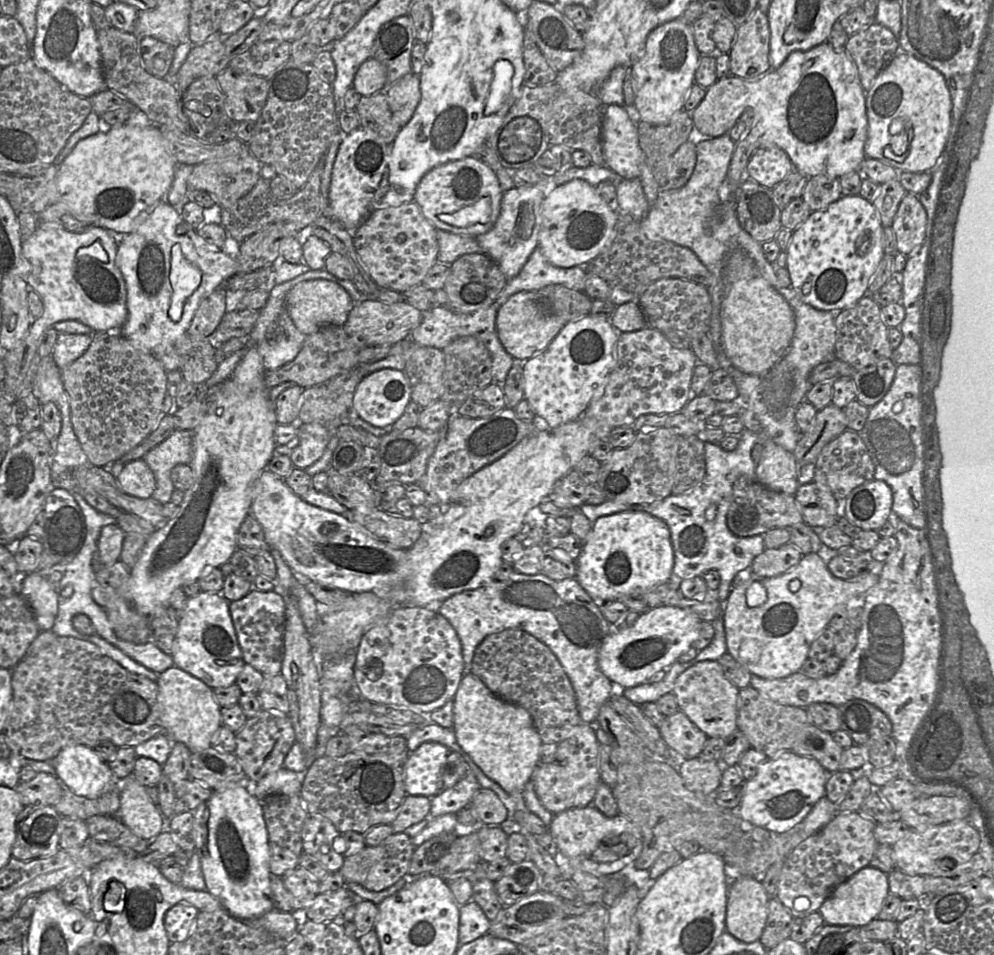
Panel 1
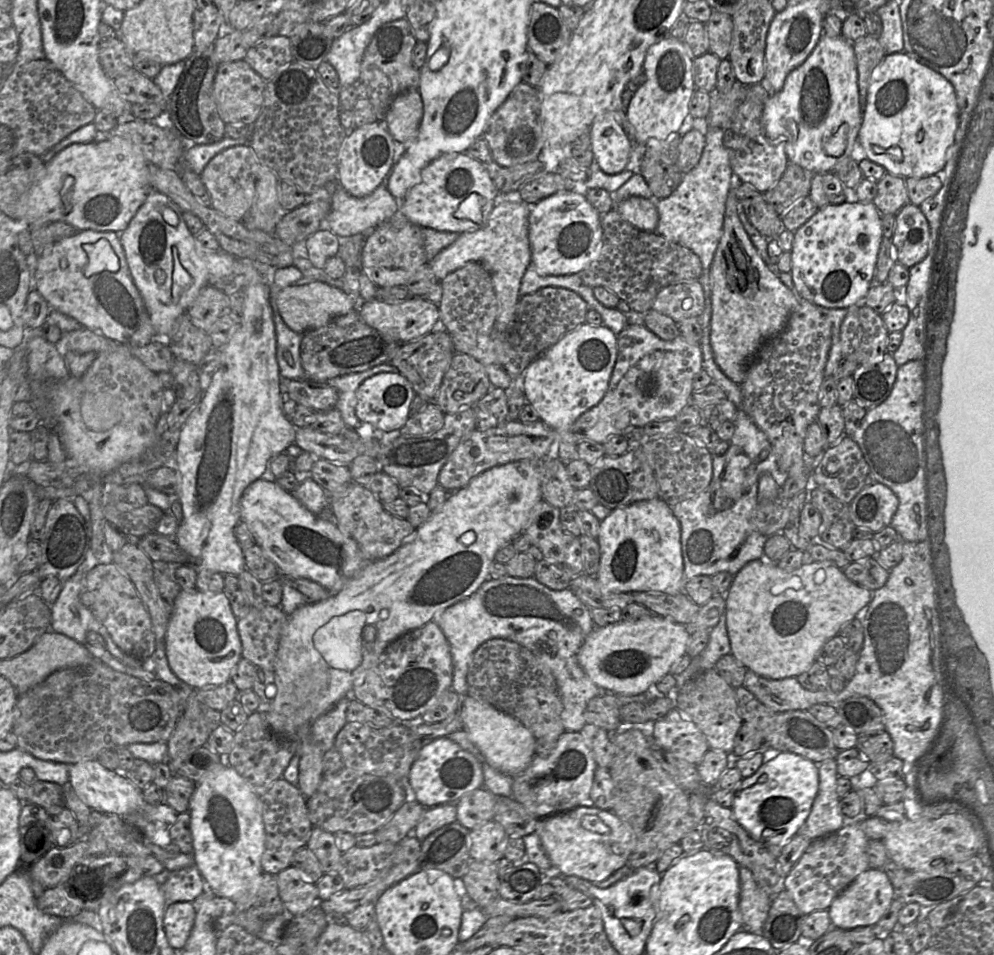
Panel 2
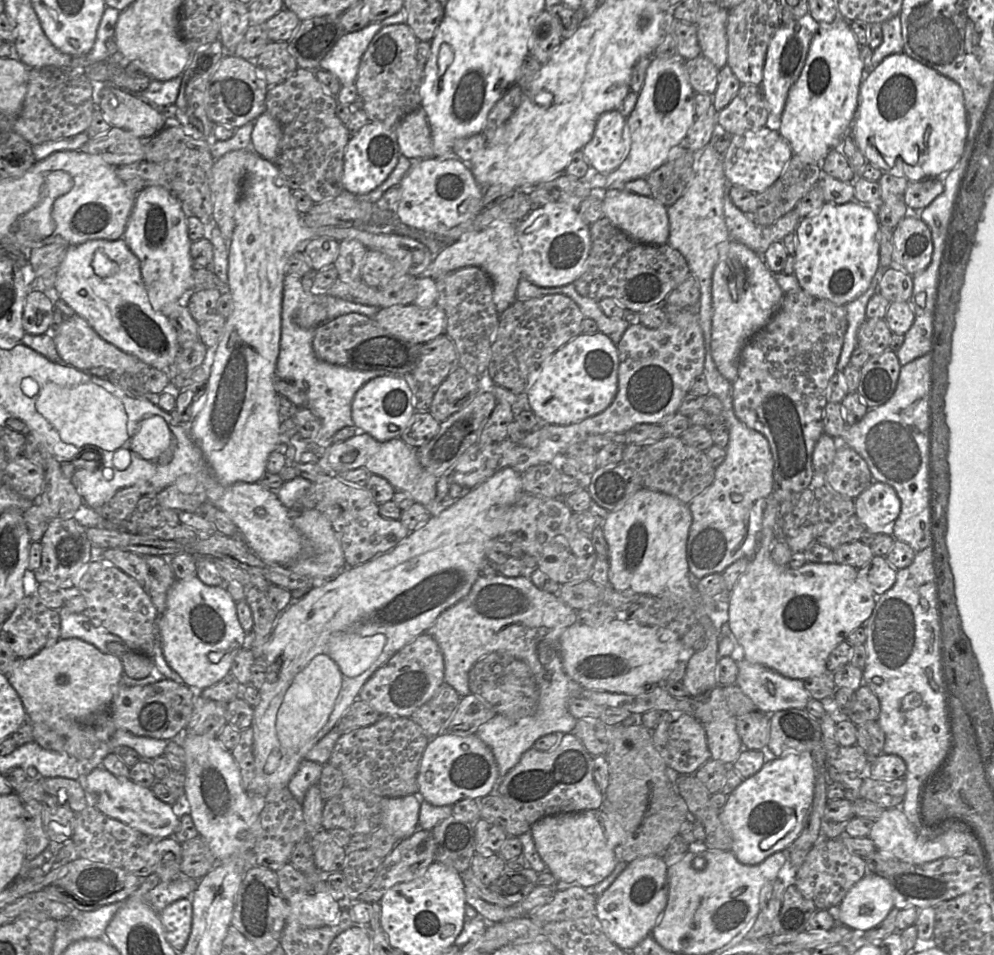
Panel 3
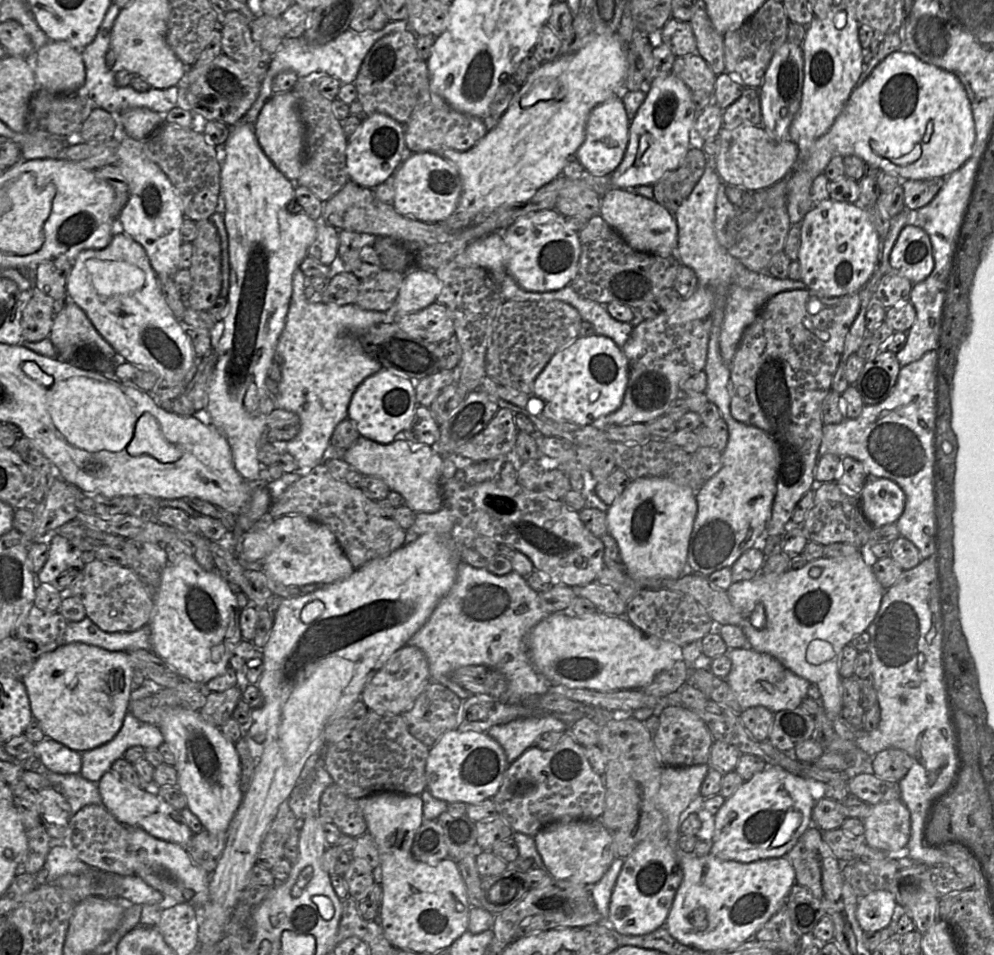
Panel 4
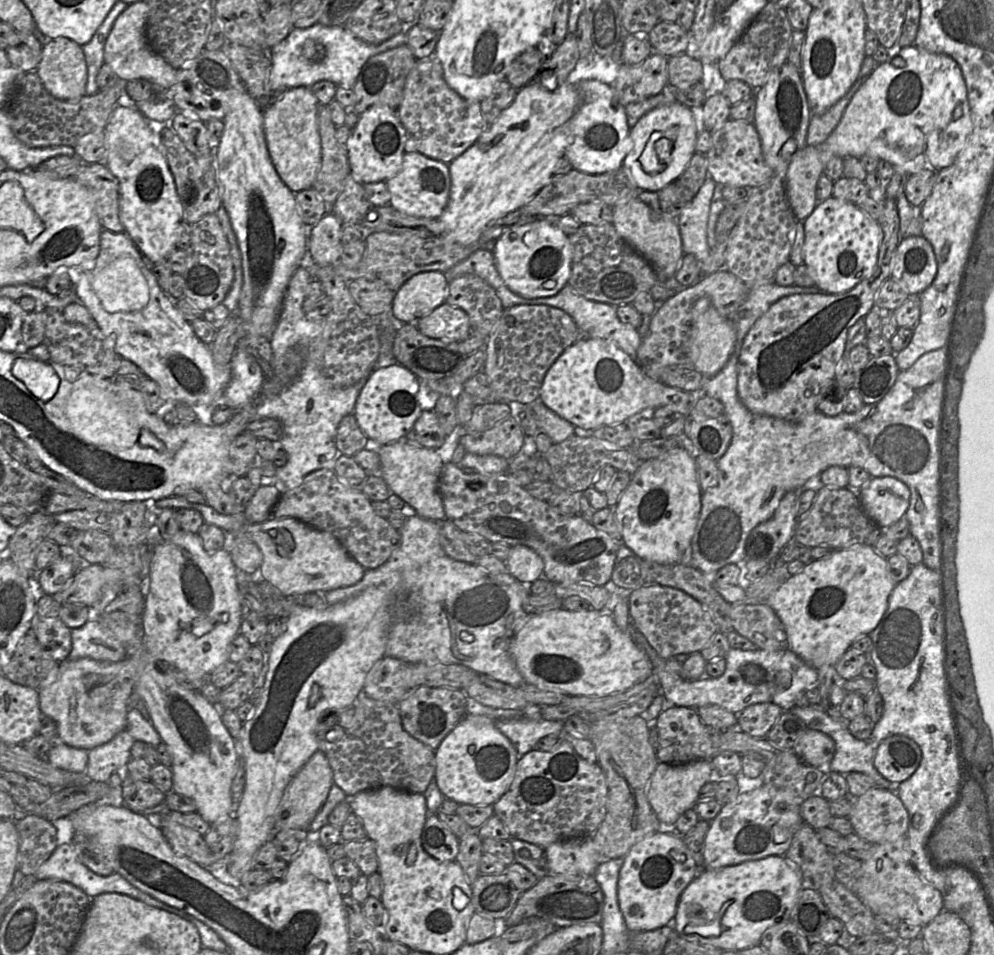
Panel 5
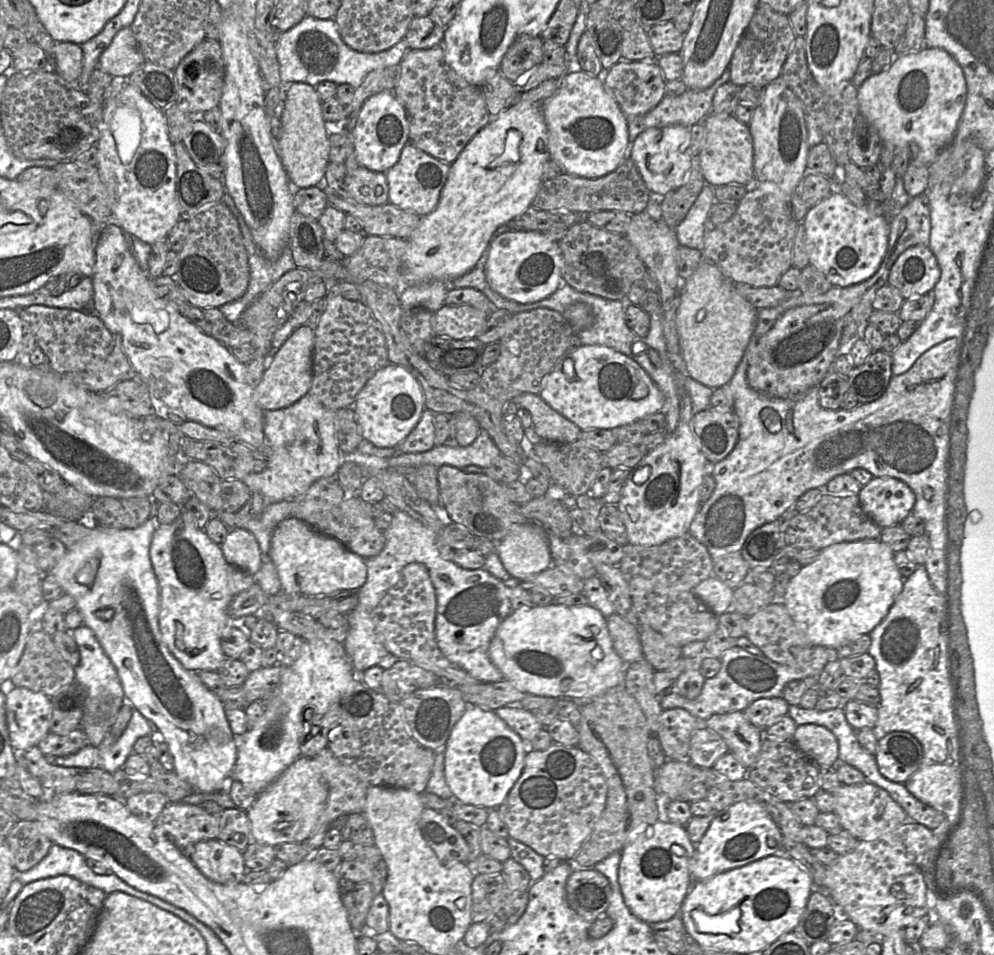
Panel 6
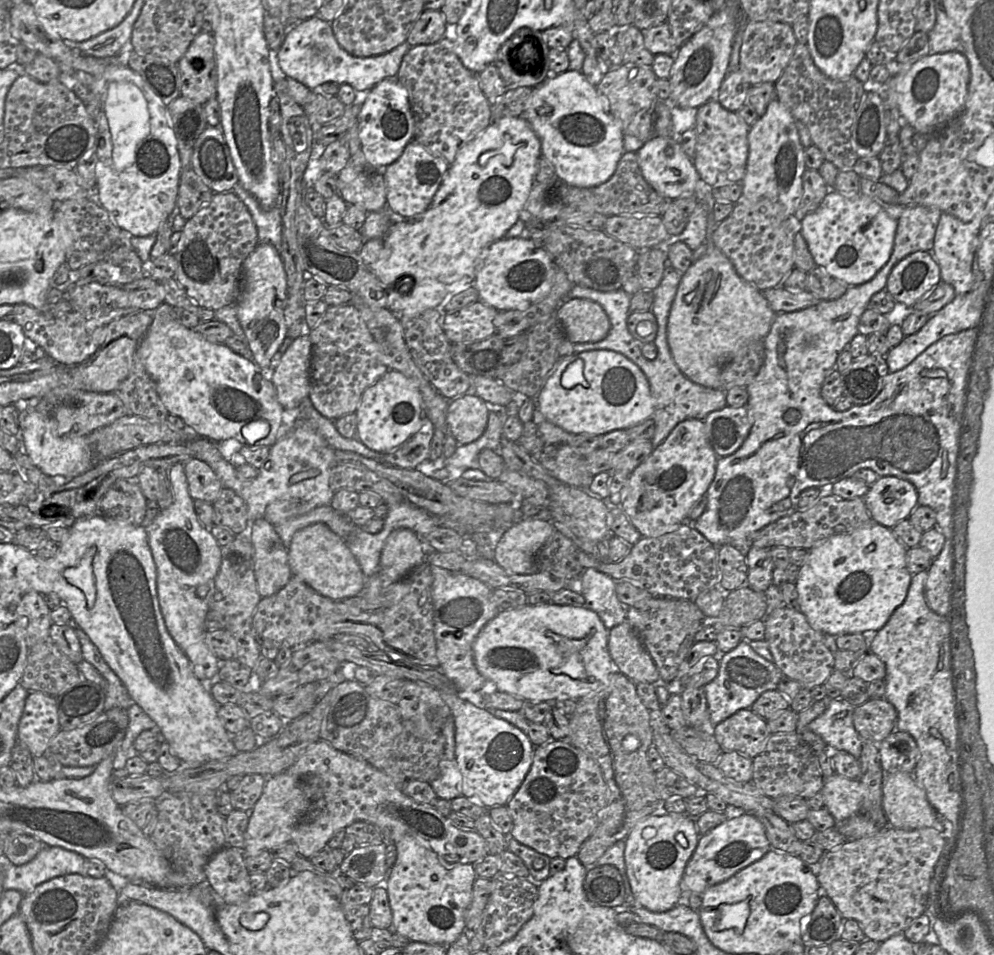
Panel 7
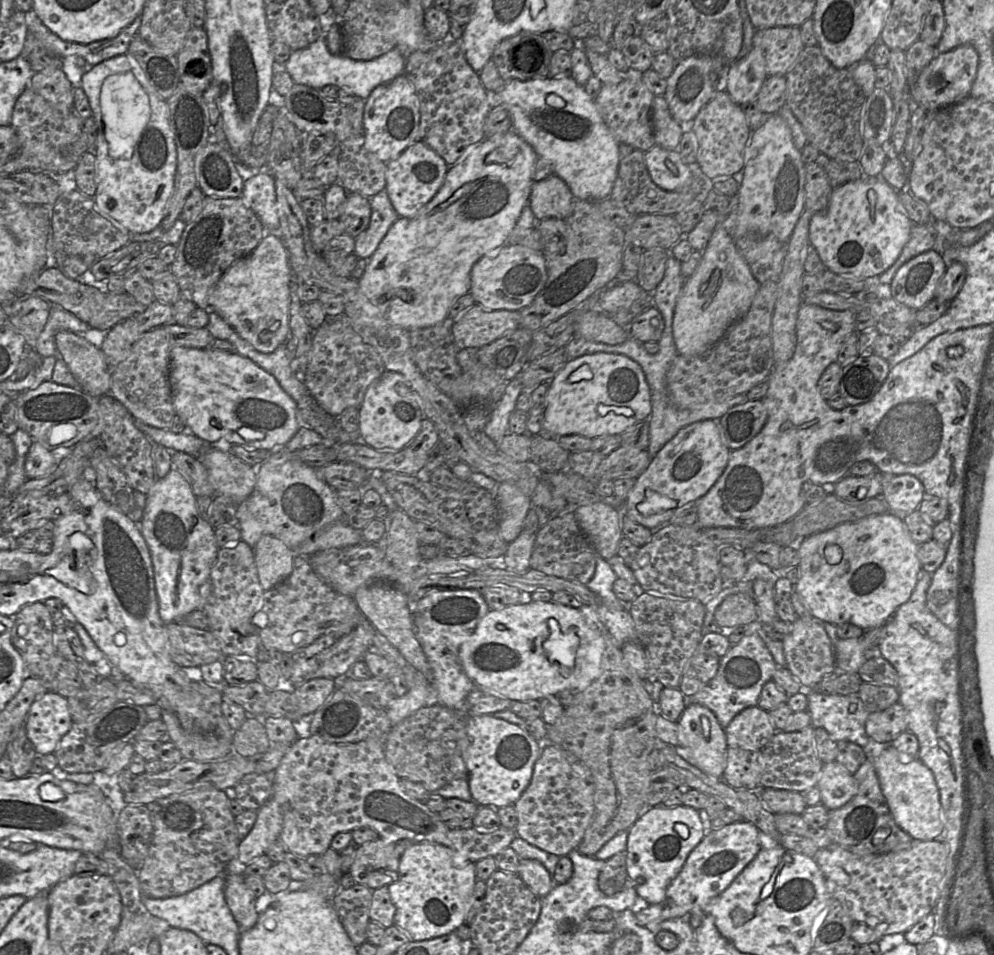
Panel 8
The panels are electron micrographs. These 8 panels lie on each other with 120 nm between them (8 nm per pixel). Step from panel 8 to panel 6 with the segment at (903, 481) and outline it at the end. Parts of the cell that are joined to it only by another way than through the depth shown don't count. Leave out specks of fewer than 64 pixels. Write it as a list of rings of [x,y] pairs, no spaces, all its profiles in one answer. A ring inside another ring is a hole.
[[[890,476],[873,477],[862,486],[858,496],[864,513],[881,528],[900,525],[911,514],[916,501],[906,483]]]

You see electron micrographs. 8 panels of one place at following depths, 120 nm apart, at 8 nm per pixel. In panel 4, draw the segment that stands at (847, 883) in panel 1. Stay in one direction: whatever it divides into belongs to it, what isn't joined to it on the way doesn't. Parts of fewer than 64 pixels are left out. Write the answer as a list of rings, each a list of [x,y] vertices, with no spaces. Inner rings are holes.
[[[885,890],[874,891],[859,898],[856,917],[864,932],[876,932],[886,928],[895,914],[894,896]]]

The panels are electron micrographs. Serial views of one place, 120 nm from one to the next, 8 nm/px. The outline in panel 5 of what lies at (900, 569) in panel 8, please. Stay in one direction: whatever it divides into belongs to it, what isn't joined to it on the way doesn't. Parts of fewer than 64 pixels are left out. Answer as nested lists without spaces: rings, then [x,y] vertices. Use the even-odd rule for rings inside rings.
[[[855,544],[851,547],[834,550],[830,555],[812,560],[802,570],[802,572],[792,575],[766,600],[766,605],[771,607],[785,627],[787,634],[787,648],[801,658],[805,663],[819,670],[823,665],[835,666],[843,654],[851,648],[852,643],[862,635],[868,635],[882,619],[887,606],[888,598],[893,591],[894,583],[889,575],[887,558],[881,556],[873,546],[865,544]]]

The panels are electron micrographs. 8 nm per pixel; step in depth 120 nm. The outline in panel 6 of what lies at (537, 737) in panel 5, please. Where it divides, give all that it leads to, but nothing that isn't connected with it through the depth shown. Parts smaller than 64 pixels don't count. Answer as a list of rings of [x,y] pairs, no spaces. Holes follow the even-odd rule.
[[[502,707],[494,712],[522,738],[526,745],[526,752],[532,751],[532,739],[540,730],[546,728],[534,714],[522,707]]]

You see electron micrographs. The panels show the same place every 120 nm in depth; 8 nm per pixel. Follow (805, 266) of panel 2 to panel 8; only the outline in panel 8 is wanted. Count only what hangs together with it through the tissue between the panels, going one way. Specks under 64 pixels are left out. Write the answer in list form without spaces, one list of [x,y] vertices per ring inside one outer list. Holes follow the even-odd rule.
[[[863,177],[832,189],[827,206],[811,217],[809,241],[827,269],[866,279],[878,277],[895,263],[910,238],[913,224],[896,189],[881,177]]]

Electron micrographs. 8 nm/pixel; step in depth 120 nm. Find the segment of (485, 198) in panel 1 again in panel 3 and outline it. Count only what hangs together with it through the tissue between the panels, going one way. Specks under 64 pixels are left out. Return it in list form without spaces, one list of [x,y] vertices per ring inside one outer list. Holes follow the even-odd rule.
[[[433,157],[412,161],[410,170],[402,178],[399,185],[401,196],[398,203],[393,207],[393,212],[402,224],[417,231],[427,234],[443,233],[472,220],[482,211],[483,187],[475,180],[469,165],[458,157]]]

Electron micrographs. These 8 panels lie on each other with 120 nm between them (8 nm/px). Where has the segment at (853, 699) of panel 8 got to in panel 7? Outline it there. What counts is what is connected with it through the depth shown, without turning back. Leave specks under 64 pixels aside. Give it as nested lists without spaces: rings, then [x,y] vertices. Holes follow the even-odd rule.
[[[842,698],[830,699],[827,709],[807,728],[819,735],[833,751],[845,751],[860,758],[863,740],[853,724],[855,706]]]

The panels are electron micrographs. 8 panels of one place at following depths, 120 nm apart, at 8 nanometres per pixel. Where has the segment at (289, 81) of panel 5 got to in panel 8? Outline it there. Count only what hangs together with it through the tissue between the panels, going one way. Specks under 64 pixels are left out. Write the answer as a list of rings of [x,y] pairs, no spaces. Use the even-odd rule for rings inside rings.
[[[323,36],[308,47],[293,51],[283,69],[290,74],[294,83],[315,89],[334,85],[351,92],[357,98],[366,100],[375,87],[402,75],[405,61],[406,57],[399,48],[393,48],[389,52],[368,61],[354,60],[344,53],[333,55],[329,52]]]

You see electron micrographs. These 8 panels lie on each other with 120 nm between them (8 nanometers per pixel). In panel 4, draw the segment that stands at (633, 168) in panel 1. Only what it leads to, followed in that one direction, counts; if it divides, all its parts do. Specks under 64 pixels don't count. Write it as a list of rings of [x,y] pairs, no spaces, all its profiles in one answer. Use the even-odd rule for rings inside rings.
[[[618,96],[594,107],[587,119],[585,137],[575,155],[589,173],[609,176],[621,163],[629,141],[629,123],[624,104]]]

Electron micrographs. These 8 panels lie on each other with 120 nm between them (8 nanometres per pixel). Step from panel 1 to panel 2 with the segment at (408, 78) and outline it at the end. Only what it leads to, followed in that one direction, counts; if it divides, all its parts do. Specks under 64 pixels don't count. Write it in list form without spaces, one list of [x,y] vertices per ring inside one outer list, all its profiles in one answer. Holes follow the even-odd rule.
[[[408,90],[394,98],[384,125],[394,140],[407,146],[417,138],[422,117],[423,102],[419,91]]]

